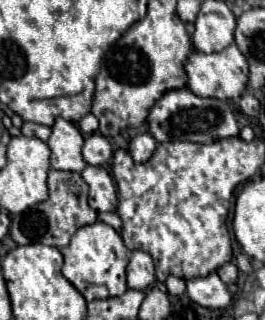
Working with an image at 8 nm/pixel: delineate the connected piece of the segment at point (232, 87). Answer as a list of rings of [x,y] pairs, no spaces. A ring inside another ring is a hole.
[[[231,44],[225,50],[215,52],[215,54],[193,52],[187,58],[185,70],[187,70],[187,76],[189,76],[187,88],[193,94],[201,96],[201,98],[217,98],[217,100],[239,98],[247,90],[247,84],[249,84],[249,64],[247,64],[247,58],[241,54],[241,50],[235,44]]]

